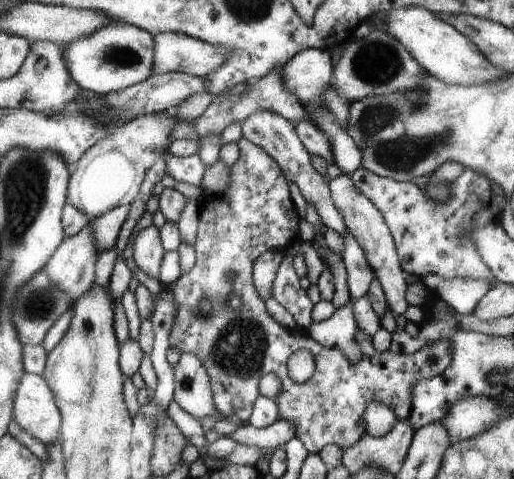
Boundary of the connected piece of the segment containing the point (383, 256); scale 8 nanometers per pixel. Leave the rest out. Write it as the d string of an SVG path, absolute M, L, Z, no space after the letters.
M342 175L342 177L336 177L332 181L328 181L328 187L330 187L330 199L332 199L332 205L340 211L340 217L346 225L346 231L350 231L356 239L356 243L362 247L364 251L364 257L368 261L368 265L372 267L374 271L374 277L380 281L382 289L384 289L384 295L386 295L386 303L390 303L390 309L394 315L400 315L406 311L408 301L406 301L406 289L410 285L410 275L402 269L400 265L400 259L398 259L398 253L396 253L396 243L394 243L394 237L388 229L388 225L384 223L384 217L382 213L376 209L376 205L372 201L368 201L368 197L364 193L360 193L356 189L356 185L352 183L352 179L348 175Z

